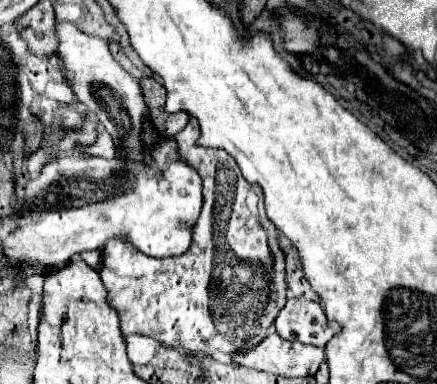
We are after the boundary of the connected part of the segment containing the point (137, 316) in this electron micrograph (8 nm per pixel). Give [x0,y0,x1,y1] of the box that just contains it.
[99,118,285,356]

